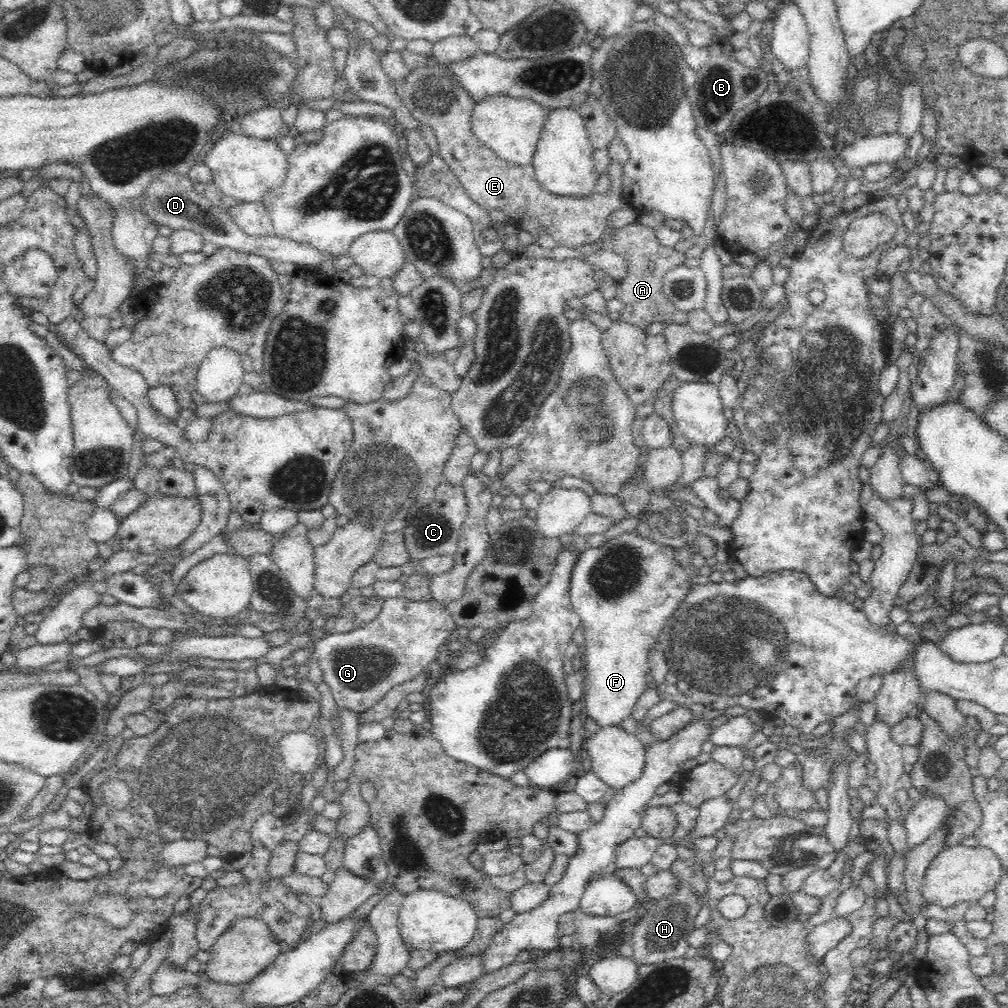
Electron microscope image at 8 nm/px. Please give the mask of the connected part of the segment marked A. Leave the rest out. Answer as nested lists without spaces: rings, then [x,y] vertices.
[[[639,220],[634,222],[634,224],[628,224],[622,229],[617,230],[616,234],[614,234],[614,240],[610,242],[608,249],[611,252],[618,254],[618,257],[624,258],[626,265],[628,265],[628,274],[626,274],[626,277],[622,278],[622,280],[618,281],[616,284],[615,298],[622,300],[622,304],[624,304],[624,309],[619,312],[620,320],[643,329],[646,329],[646,326],[652,324],[652,322],[686,324],[686,313],[678,311],[663,294],[664,276],[666,276],[670,270],[674,270],[674,268],[688,263],[684,253],[678,252],[674,247],[664,247],[663,245],[660,245],[660,242],[656,237],[656,230],[642,224]]]

